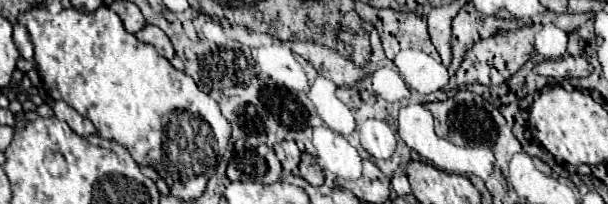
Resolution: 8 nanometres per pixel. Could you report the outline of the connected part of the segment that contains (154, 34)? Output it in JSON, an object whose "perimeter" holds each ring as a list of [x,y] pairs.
{"perimeter":[[[144,25],[138,33],[136,33],[136,39],[142,41],[142,43],[150,43],[154,45],[154,49],[158,51],[158,55],[166,57],[166,59],[172,59],[174,57],[174,47],[168,39],[168,35],[156,27],[156,25]]]}

